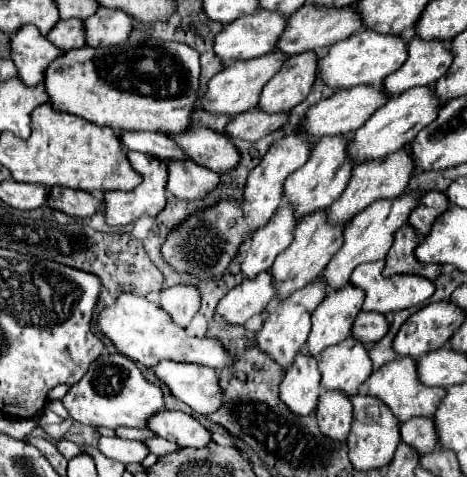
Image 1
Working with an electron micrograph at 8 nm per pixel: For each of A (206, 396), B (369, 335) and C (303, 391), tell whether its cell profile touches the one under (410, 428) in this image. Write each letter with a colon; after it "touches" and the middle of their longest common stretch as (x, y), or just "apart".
A: apart
B: apart
C: apart

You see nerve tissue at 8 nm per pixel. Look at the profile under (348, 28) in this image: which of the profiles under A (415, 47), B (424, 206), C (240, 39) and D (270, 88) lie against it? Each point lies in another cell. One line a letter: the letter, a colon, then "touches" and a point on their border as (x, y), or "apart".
A: apart
B: apart
C: touches (279, 34)
D: touches (304, 51)

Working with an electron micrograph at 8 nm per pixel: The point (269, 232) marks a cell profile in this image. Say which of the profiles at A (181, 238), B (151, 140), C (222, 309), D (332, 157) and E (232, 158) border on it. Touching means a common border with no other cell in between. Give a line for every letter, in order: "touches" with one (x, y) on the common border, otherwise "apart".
A: touches (271, 217)
B: apart
C: touches (256, 276)
D: touches (292, 210)
E: apart

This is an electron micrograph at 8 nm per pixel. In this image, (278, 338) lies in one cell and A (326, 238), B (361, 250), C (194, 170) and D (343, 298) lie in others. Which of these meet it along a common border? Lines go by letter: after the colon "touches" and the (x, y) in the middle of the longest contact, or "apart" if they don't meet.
A: touches (298, 290)
B: touches (324, 284)
C: apart
D: touches (311, 316)

